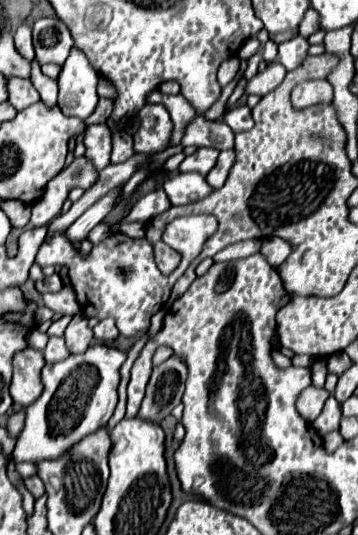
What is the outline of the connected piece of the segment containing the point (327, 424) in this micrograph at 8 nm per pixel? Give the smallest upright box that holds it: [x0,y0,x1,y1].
[311,395,341,435]

